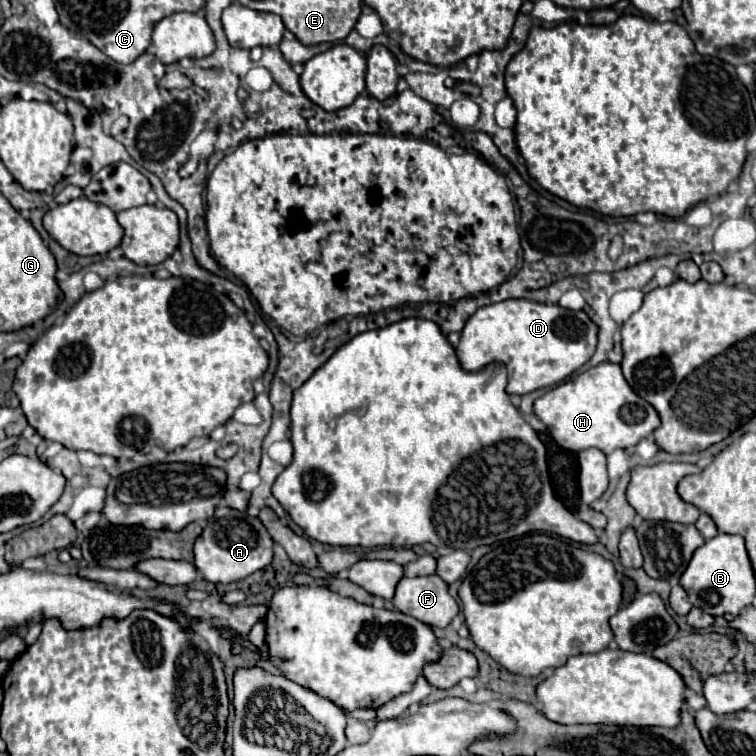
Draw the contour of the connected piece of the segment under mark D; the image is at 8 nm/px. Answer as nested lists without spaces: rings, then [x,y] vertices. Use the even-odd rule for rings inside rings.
[[[502,300],[482,306],[468,318],[456,352],[462,368],[470,372],[476,372],[490,362],[506,364],[512,378],[512,384],[508,384],[506,390],[508,394],[522,396],[566,380],[592,358],[596,344],[598,326],[584,310],[574,312],[556,304],[532,300]]]

